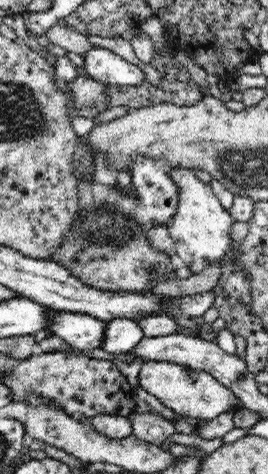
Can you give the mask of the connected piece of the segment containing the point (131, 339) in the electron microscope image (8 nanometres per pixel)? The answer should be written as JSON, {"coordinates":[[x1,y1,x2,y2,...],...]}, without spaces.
{"coordinates":[[123,318,109,320,106,321,103,340,99,348,113,356,125,354,133,350,143,336,137,321]]}

